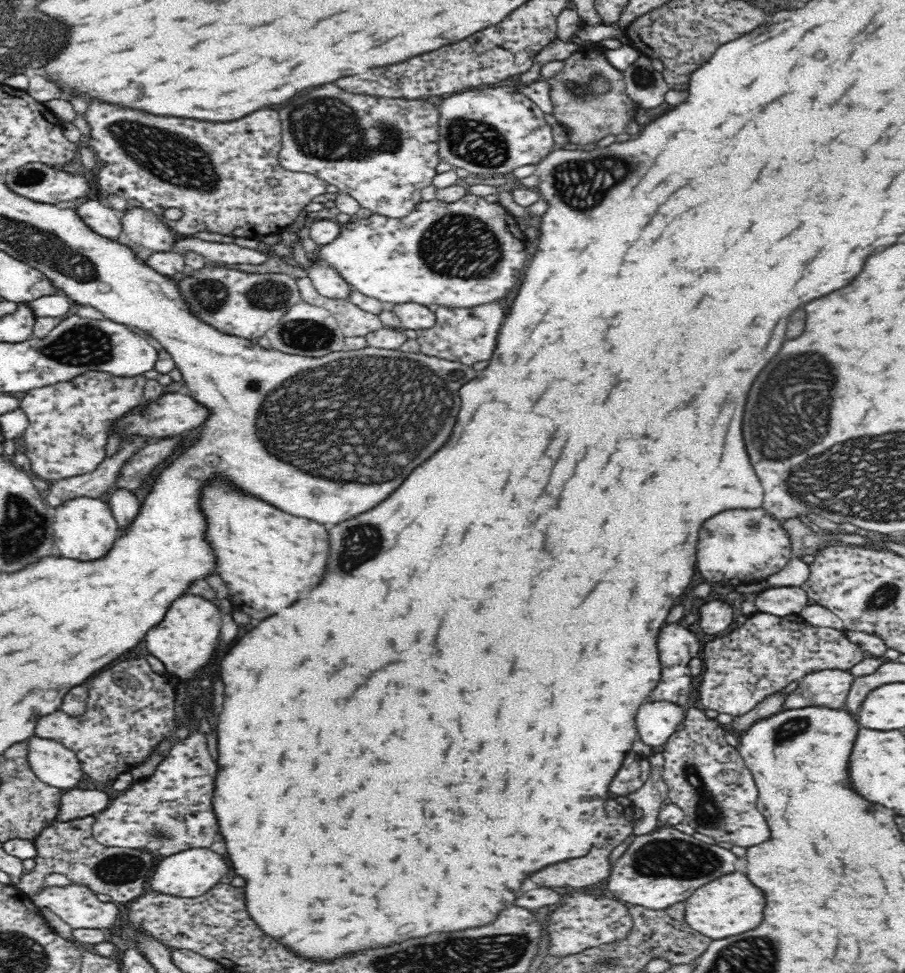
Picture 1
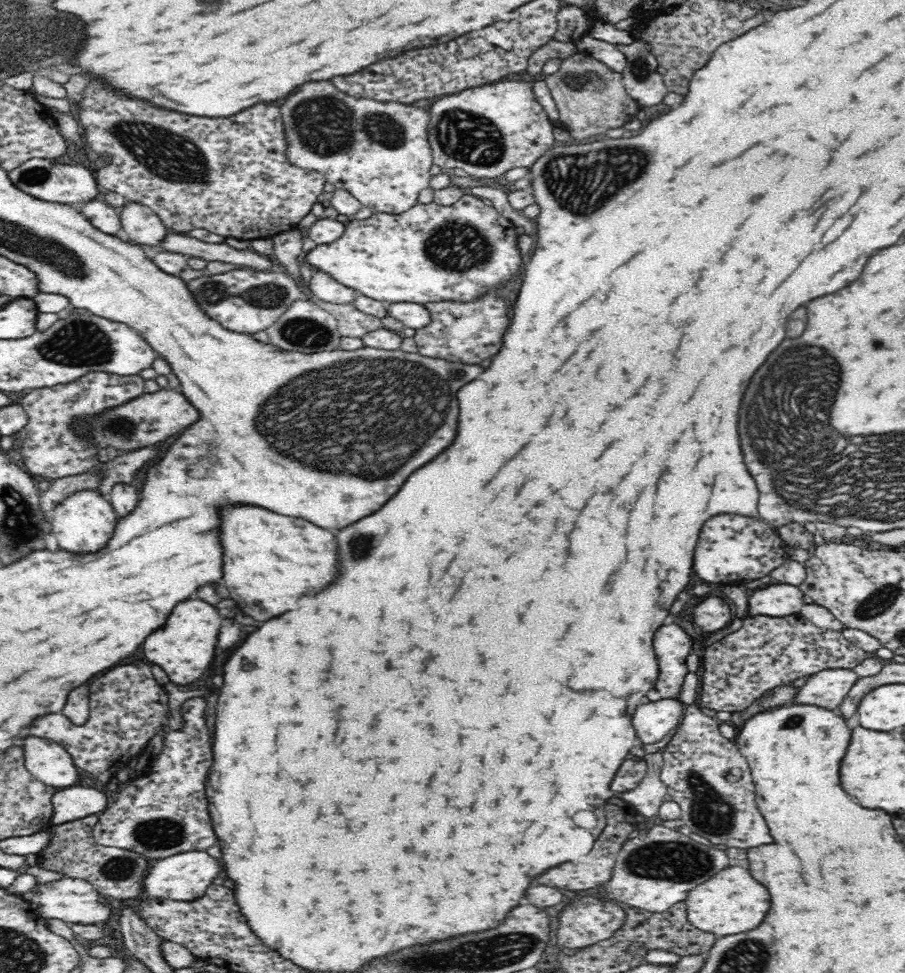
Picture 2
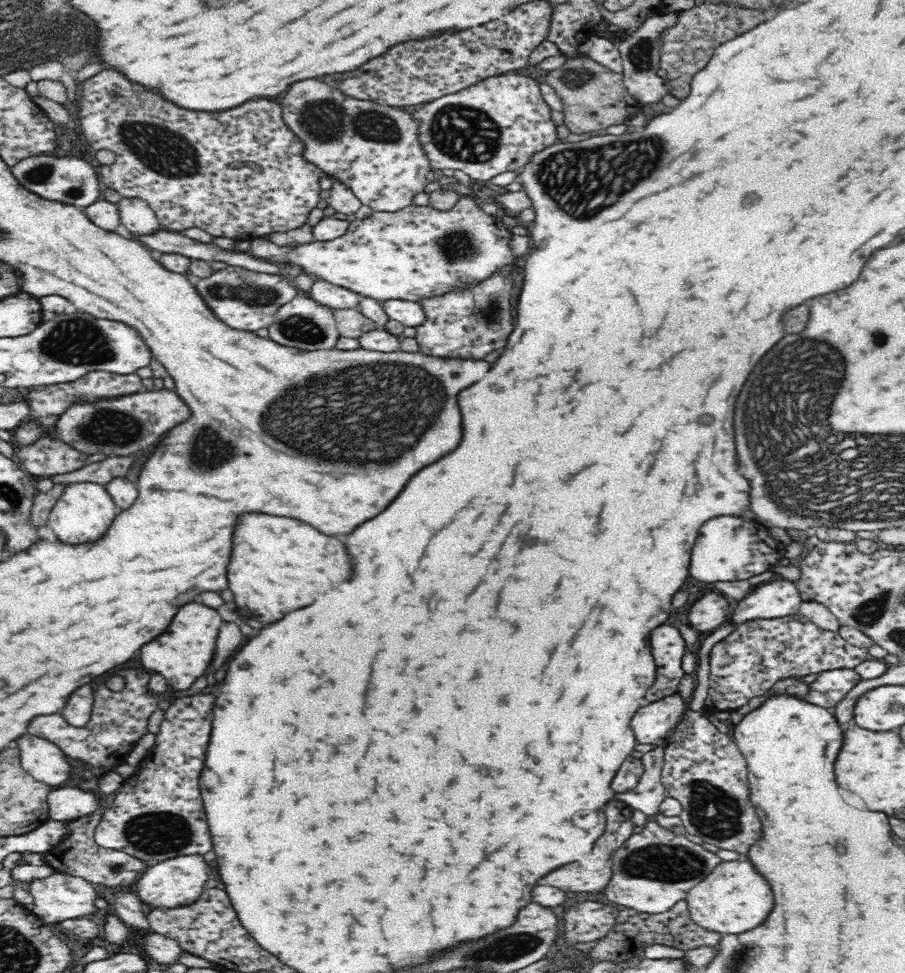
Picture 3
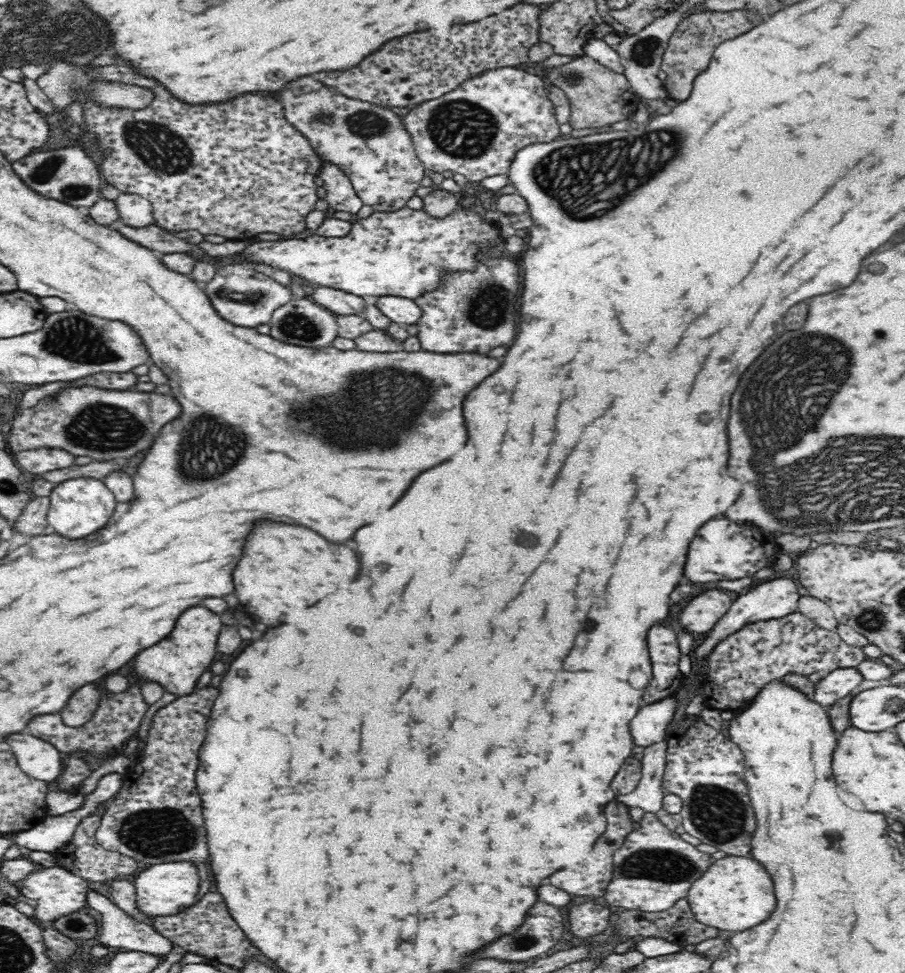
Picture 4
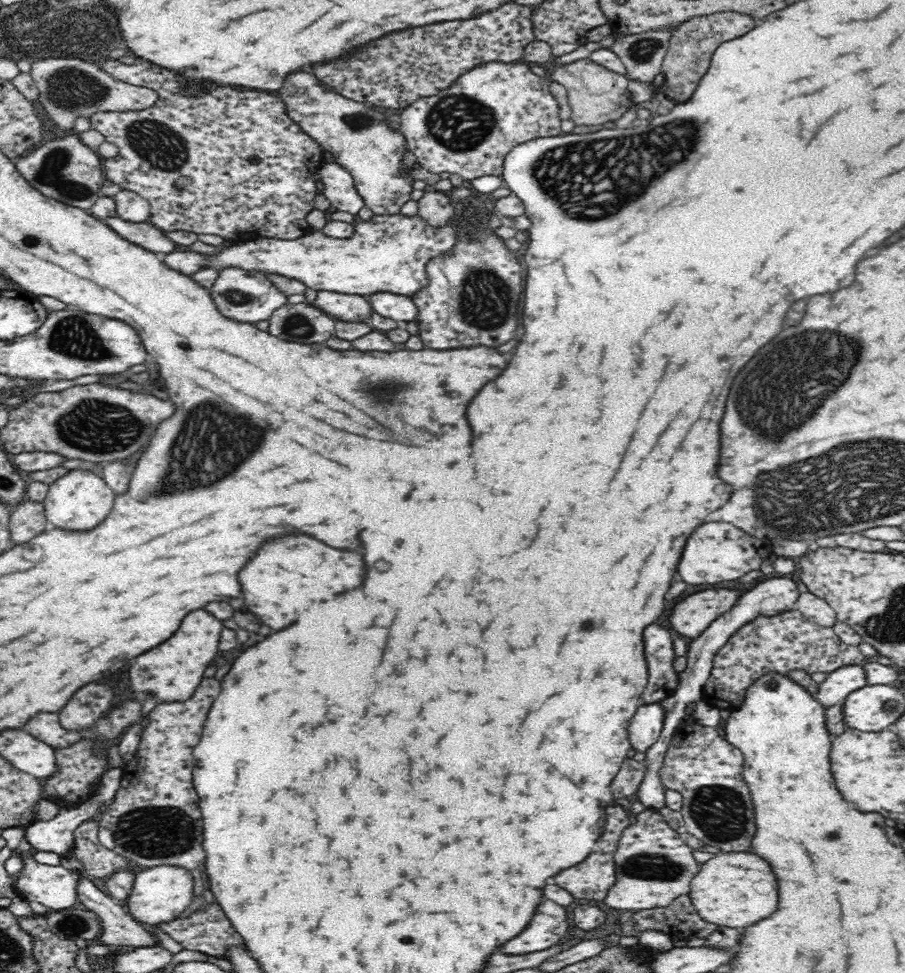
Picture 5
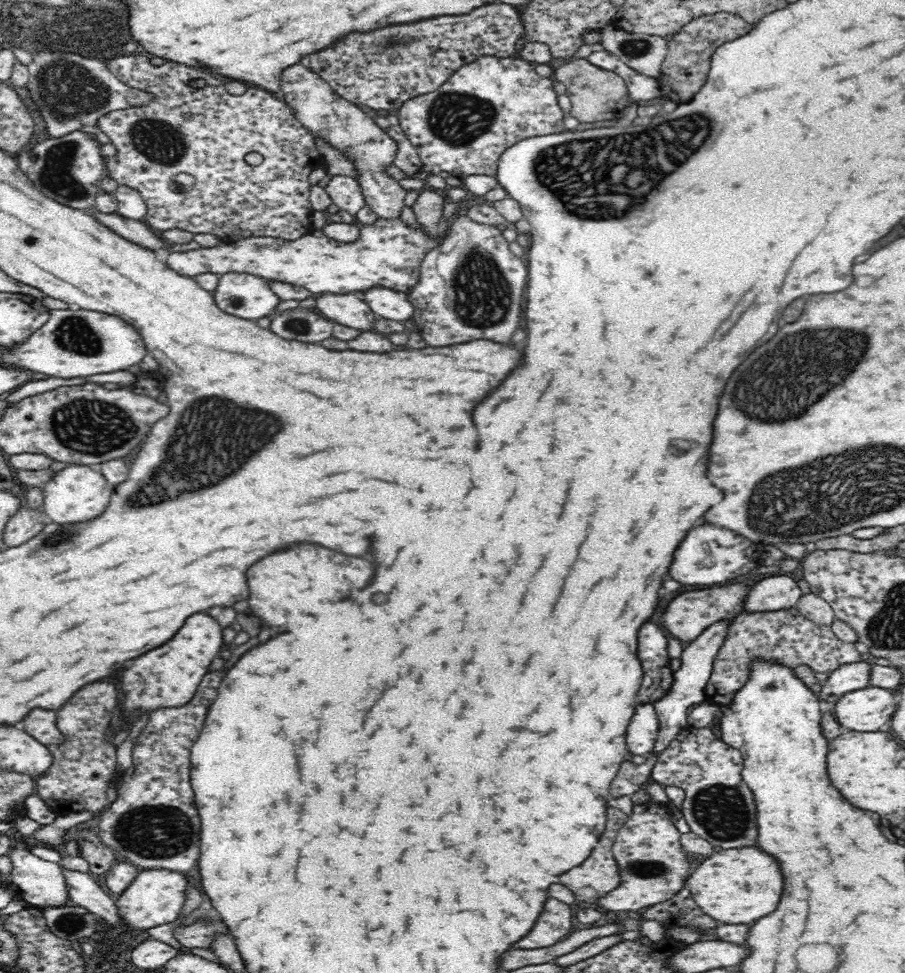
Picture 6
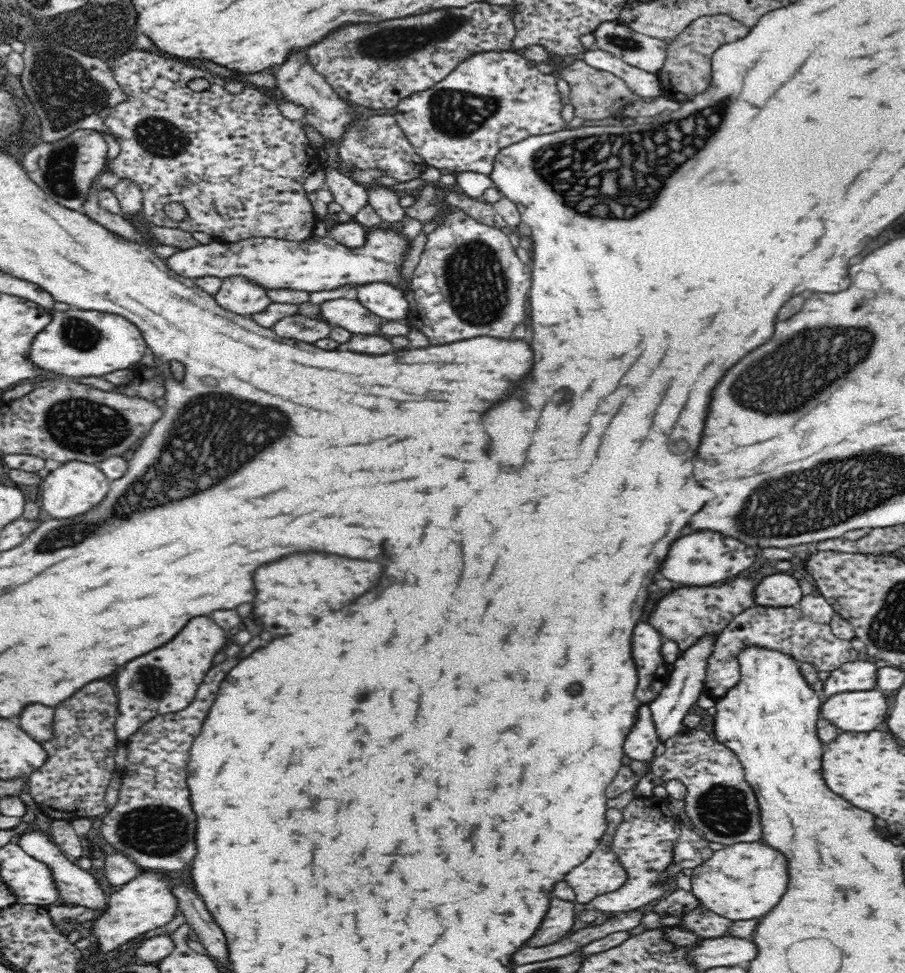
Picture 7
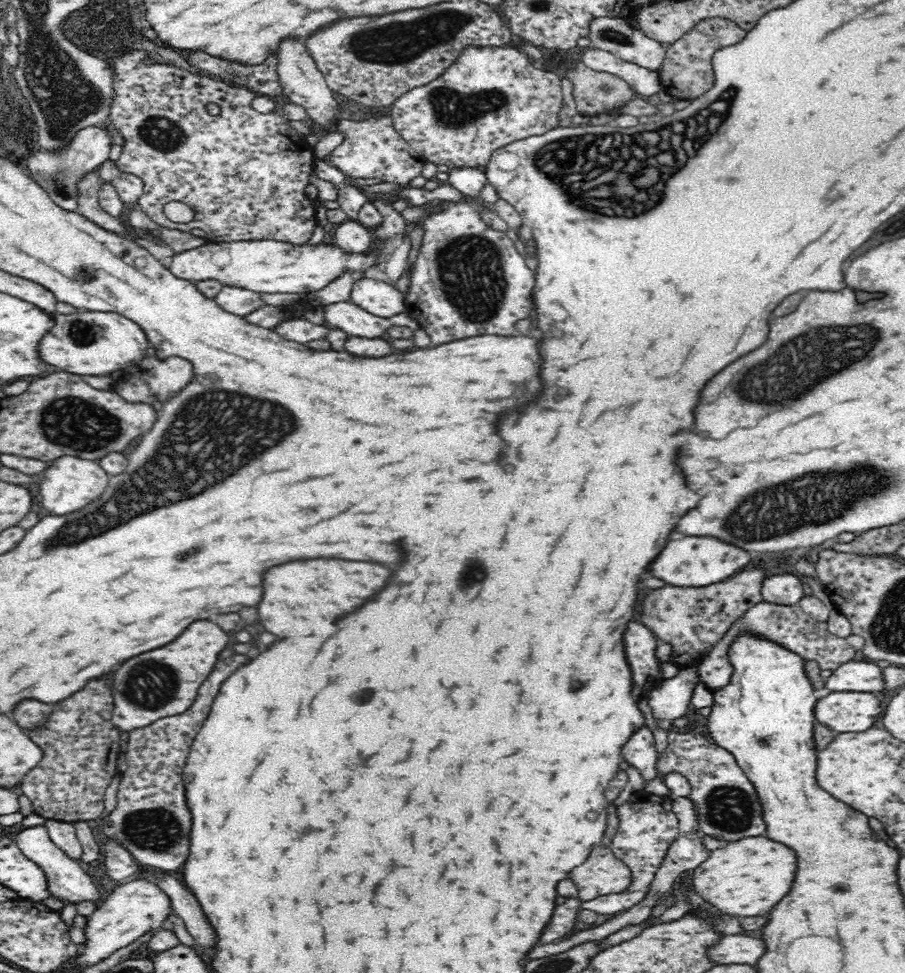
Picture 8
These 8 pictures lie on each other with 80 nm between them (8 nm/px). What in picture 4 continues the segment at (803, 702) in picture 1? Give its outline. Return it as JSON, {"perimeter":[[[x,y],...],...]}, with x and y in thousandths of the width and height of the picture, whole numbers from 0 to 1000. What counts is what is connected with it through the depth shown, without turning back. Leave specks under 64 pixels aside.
{"perimeter":[[[947,686],[917,690],[901,703],[897,719],[912,728],[916,728],[929,717],[941,712],[941,709],[951,703],[952,697],[952,692]]]}

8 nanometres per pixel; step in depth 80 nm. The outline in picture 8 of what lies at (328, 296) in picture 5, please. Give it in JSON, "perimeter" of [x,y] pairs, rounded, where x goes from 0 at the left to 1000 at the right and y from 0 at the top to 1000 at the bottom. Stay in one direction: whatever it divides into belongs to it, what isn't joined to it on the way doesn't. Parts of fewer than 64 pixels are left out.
{"perimeter":[[[389,309],[371,310],[357,316],[359,331],[371,335],[387,345],[402,345],[402,347],[424,347],[428,339],[434,335],[450,335],[462,339],[464,328],[451,318],[444,319],[438,325],[422,327],[413,325]]]}

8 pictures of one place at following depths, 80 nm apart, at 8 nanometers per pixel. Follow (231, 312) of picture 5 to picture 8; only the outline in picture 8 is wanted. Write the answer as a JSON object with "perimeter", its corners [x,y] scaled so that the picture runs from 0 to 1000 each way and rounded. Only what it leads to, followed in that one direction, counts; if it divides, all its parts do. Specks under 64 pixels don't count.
{"perimeter":[[[256,294],[244,296],[236,307],[250,321],[263,325],[272,325],[290,314],[287,301],[270,298],[270,296],[256,296]]]}

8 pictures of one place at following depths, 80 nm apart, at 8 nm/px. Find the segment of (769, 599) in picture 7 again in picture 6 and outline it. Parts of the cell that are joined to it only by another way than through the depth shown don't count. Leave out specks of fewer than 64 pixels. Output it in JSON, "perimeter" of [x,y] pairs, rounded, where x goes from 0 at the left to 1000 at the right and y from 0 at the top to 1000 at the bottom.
{"perimeter":[[[851,592],[840,596],[827,610],[824,623],[821,628],[825,627],[866,627],[881,623],[883,615],[887,613],[881,597],[875,592]]]}

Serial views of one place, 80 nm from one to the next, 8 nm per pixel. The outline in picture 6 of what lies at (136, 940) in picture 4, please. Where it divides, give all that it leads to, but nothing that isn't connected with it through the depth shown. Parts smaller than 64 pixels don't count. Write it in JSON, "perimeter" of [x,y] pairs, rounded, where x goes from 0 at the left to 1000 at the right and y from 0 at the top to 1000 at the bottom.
{"perimeter":[[[66,889],[71,908],[73,908],[73,919],[75,924],[82,929],[97,934],[107,942],[117,946],[118,950],[123,950],[135,960],[135,953],[133,953],[133,942],[126,930],[126,922],[123,919],[117,919],[106,908],[104,901],[99,896],[93,897],[80,893],[74,893]]]}

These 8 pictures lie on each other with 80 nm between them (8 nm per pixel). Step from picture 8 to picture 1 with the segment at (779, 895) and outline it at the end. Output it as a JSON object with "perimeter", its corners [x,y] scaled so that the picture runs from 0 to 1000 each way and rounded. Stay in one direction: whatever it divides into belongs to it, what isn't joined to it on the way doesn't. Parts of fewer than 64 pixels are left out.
{"perimeter":[[[820,896],[798,898],[767,915],[757,925],[757,947],[787,967],[797,966],[824,956],[833,956],[844,941],[846,921]]]}

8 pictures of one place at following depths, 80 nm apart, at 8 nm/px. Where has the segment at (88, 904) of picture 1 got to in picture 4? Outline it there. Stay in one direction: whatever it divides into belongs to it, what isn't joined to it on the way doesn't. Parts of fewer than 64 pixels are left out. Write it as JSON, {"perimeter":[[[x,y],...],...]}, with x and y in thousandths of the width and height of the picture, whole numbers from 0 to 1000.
{"perimeter":[[[39,889],[38,894],[30,900],[19,906],[20,915],[29,923],[40,925],[42,929],[39,933],[39,946],[51,949],[57,949],[67,941],[73,941],[80,937],[86,937],[88,933],[95,931],[95,915],[97,906],[94,902],[62,890],[53,892],[52,890]]]}

